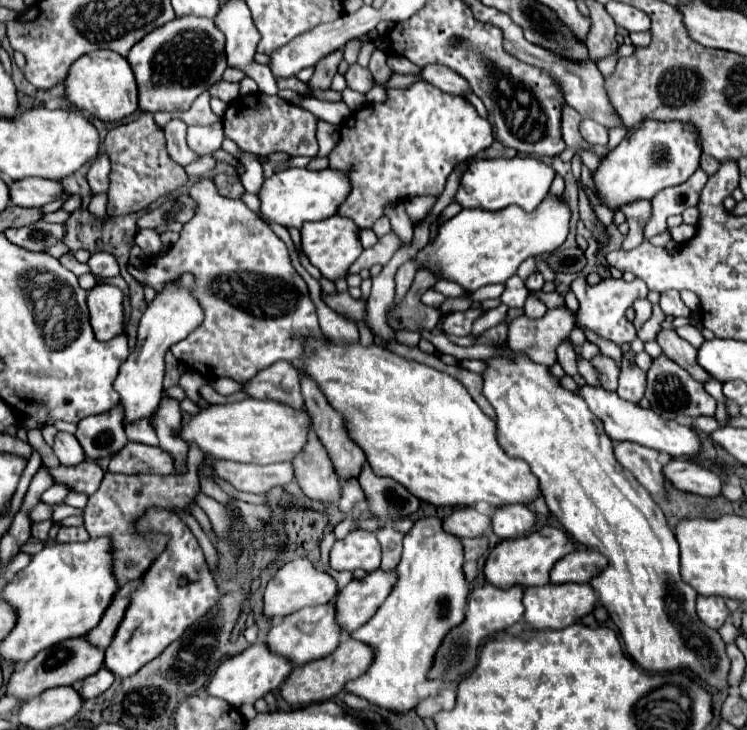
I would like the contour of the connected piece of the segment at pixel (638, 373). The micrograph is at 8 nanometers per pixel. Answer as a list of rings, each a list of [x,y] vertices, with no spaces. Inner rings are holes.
[[[623,366],[619,376],[619,388],[617,388],[619,398],[639,404],[643,392],[645,392],[645,372],[637,366]]]

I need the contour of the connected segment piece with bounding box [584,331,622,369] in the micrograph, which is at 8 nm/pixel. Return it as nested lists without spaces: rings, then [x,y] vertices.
[[[585,331],[584,334],[589,342],[597,345],[601,350],[601,353],[613,359],[616,362],[617,366],[619,366],[619,369],[621,369],[622,351],[619,346],[611,341],[597,336],[597,334],[595,334],[594,332]]]

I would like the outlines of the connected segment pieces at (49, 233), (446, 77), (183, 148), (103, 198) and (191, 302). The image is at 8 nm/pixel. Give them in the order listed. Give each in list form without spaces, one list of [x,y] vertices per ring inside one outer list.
[[[35,222],[23,228],[11,228],[5,232],[5,238],[25,250],[41,252],[47,246],[61,240],[65,234],[65,226],[61,224],[47,224],[47,222]]]
[[[429,64],[423,68],[421,72],[423,80],[431,82],[433,86],[455,94],[455,96],[467,96],[471,94],[471,86],[467,86],[467,80],[463,80],[459,74],[455,74],[453,70],[447,70],[447,66],[439,66],[439,64]]]
[[[173,118],[167,122],[165,126],[165,138],[167,138],[167,150],[169,150],[169,156],[179,162],[181,166],[187,166],[187,164],[196,160],[196,154],[190,150],[185,142],[185,130],[187,130],[187,124],[179,118]]]
[[[97,194],[91,198],[89,202],[89,212],[99,218],[99,220],[109,220],[109,214],[107,214],[107,194]]]
[[[193,274],[179,276],[177,282],[169,282],[161,292],[157,292],[155,300],[147,306],[141,322],[139,322],[139,336],[137,336],[137,348],[129,358],[123,362],[119,376],[115,380],[115,392],[121,396],[121,406],[125,412],[125,422],[137,422],[141,418],[153,416],[157,410],[157,404],[161,400],[163,392],[163,356],[167,348],[171,348],[175,342],[187,338],[201,322],[203,322],[203,308],[199,308],[197,298],[193,296],[191,286],[195,284]]]

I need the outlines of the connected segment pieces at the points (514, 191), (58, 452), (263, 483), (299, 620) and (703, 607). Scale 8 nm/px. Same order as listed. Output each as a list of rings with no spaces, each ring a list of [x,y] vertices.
[[[529,156],[515,158],[495,158],[495,160],[471,160],[467,172],[461,178],[461,186],[453,196],[453,202],[463,208],[481,208],[481,210],[503,210],[505,206],[519,206],[525,212],[535,210],[549,192],[549,186],[555,178],[555,172]]]
[[[57,432],[55,442],[53,442],[53,452],[65,466],[73,466],[73,464],[79,464],[85,460],[81,444],[69,432]]]
[[[215,462],[215,472],[231,482],[235,490],[265,494],[273,488],[283,488],[289,482],[295,482],[295,472],[291,462],[279,462],[269,466],[243,464],[243,462]]]
[[[323,604],[323,606],[293,612],[293,614],[285,616],[283,620],[275,622],[267,634],[267,648],[273,654],[287,658],[293,666],[307,664],[311,660],[319,660],[319,658],[331,654],[339,642],[341,642],[341,630],[335,622],[335,606],[333,604]]]
[[[697,596],[697,616],[703,624],[717,630],[729,618],[729,610],[721,596]]]

